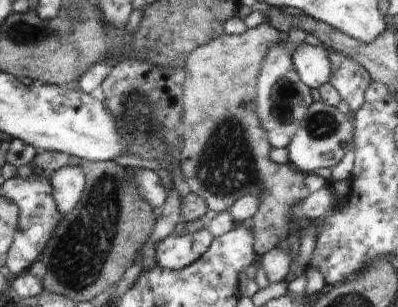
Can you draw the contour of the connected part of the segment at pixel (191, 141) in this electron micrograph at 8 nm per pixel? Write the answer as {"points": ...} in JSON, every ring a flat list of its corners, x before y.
{"points":[[263,21,254,28,247,28,242,35,228,35,223,33,220,37,194,48,184,60,185,80,182,84,183,122,178,131,178,145,182,147,178,159,180,171,190,192,201,197,208,206,208,210,216,213,229,210,234,202,244,195,258,195,260,206,253,215,254,251,261,257,272,247,279,245,282,239,289,236,302,236,306,229,310,229,317,222,310,219,294,219,292,207,304,201,310,191,306,187,306,173,292,169,288,164,274,163,269,156,271,145,268,133,262,129,252,101,256,99,256,81,266,57,266,51,280,41,280,31,272,27,268,21]]}

